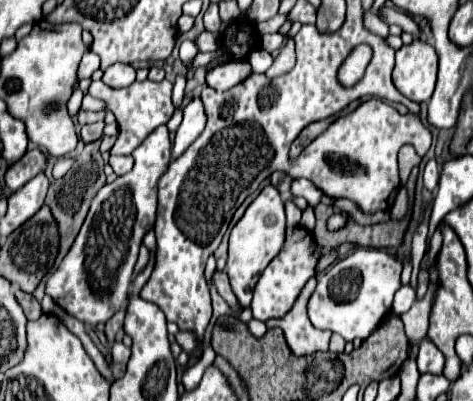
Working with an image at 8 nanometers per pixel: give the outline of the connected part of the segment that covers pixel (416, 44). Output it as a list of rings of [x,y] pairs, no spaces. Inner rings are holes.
[[[415,38],[397,50],[393,84],[397,90],[415,102],[427,102],[435,90],[439,56],[433,44]]]

